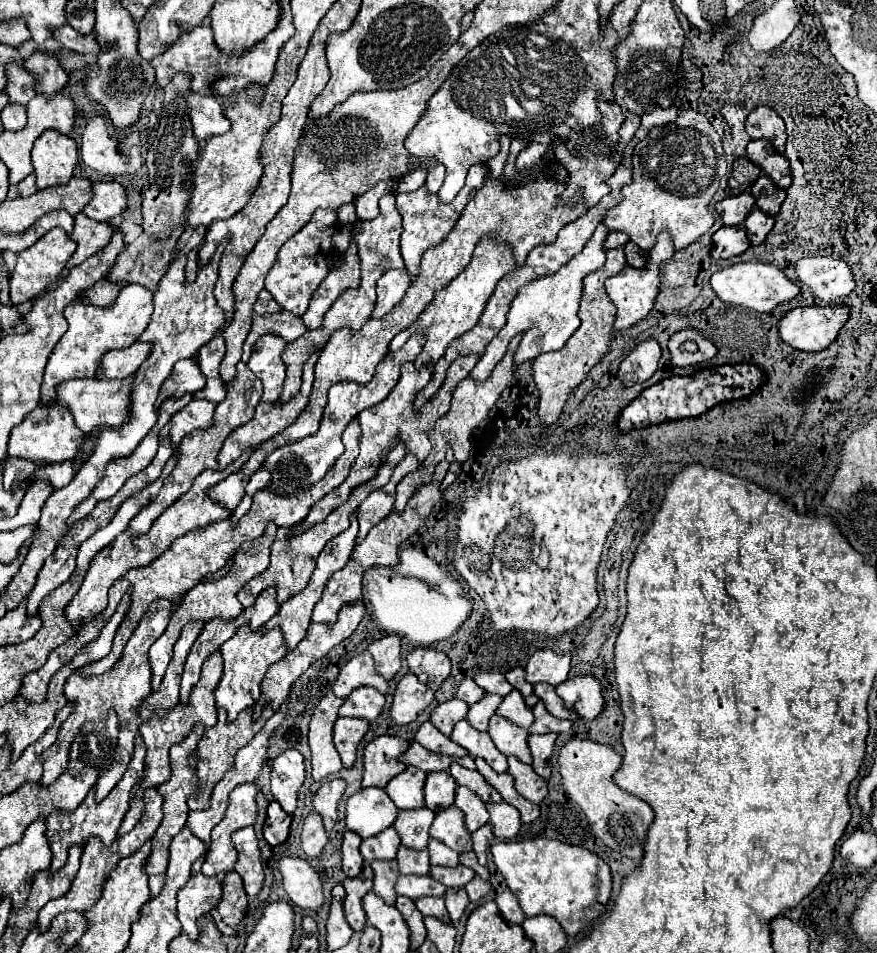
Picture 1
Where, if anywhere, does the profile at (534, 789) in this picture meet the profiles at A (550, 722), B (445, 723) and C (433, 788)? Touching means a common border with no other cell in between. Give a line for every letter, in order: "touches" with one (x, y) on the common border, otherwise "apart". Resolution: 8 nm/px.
A: apart
B: apart
C: apart

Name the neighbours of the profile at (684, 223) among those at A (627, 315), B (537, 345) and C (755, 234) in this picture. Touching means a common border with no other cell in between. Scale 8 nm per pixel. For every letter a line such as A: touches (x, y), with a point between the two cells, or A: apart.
A: touches (656, 241)
B: touches (606, 225)
C: apart

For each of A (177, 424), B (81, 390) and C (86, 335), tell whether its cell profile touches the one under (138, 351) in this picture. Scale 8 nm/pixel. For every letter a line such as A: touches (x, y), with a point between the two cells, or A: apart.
A: apart
B: touches (113, 378)
C: touches (110, 350)

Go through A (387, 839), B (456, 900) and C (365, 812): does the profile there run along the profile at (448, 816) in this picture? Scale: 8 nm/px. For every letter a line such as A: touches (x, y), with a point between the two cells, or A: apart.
A: apart
B: apart
C: apart

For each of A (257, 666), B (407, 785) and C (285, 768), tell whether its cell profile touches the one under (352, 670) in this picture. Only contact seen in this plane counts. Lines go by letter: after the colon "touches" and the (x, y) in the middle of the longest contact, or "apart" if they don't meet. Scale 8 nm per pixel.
A: apart
B: apart
C: apart

